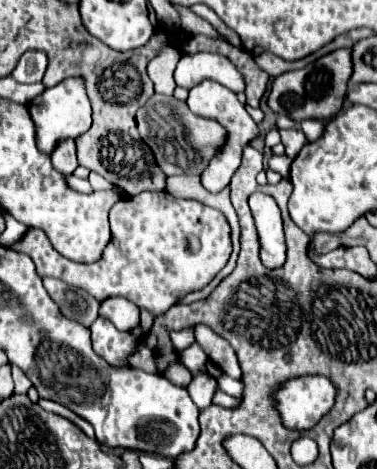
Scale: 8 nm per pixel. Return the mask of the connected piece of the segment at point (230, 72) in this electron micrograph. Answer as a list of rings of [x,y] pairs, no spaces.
[[[192,54],[182,56],[176,70],[174,80],[178,86],[190,90],[196,84],[204,80],[220,82],[222,86],[230,88],[232,92],[244,92],[244,76],[238,72],[238,68],[232,66],[232,62],[226,56],[220,54]]]

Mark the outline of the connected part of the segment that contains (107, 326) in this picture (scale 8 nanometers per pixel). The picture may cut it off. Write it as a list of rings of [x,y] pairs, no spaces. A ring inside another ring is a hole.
[[[96,318],[90,326],[94,352],[100,354],[110,366],[126,368],[130,366],[130,356],[136,352],[138,338],[128,332],[118,332],[112,322],[104,318]]]

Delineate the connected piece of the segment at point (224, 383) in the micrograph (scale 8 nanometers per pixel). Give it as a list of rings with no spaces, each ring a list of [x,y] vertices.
[[[222,375],[216,379],[218,387],[223,392],[238,398],[238,394],[242,392],[242,382],[233,379],[227,375]]]

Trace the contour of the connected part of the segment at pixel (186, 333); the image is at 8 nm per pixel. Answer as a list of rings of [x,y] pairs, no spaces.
[[[170,330],[170,340],[172,340],[174,348],[178,352],[182,352],[182,350],[186,350],[194,342],[194,334],[192,334],[192,330],[182,330],[182,332]]]

